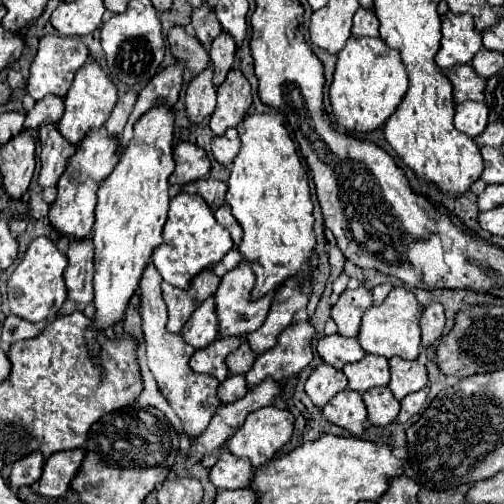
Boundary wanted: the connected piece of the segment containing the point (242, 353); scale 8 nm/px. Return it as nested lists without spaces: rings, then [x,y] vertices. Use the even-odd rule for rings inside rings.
[[[243,341],[243,345],[231,353],[231,357],[227,357],[227,367],[231,373],[247,373],[253,367],[255,361],[255,353],[253,349]]]

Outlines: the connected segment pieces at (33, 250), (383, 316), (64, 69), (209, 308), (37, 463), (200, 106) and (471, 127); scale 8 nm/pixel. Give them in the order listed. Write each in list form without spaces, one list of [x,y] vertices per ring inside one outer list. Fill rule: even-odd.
[[[47,237],[33,239],[23,261],[17,265],[17,269],[13,271],[7,283],[7,297],[9,297],[11,313],[27,321],[53,319],[59,313],[63,301],[67,299],[67,287],[63,281],[65,267],[67,267],[67,259],[51,239]]]
[[[395,287],[387,299],[379,307],[371,307],[365,311],[359,331],[359,343],[367,353],[383,355],[387,359],[399,355],[403,359],[417,359],[419,343],[421,343],[421,329],[419,329],[421,307],[415,295],[403,287]]]
[[[45,35],[39,41],[39,49],[31,61],[31,69],[29,69],[29,81],[27,81],[27,91],[29,95],[39,101],[45,95],[53,93],[59,97],[65,97],[65,93],[69,91],[71,83],[73,83],[73,75],[79,67],[85,65],[89,57],[89,49],[75,37],[63,37],[63,35]]]
[[[211,295],[209,299],[205,299],[191,315],[191,319],[185,323],[181,337],[193,345],[195,349],[203,349],[207,347],[217,331],[219,331],[219,323],[217,323],[217,313],[215,313],[215,297]]]
[[[31,453],[27,457],[21,457],[11,467],[11,477],[9,477],[11,487],[19,489],[23,485],[33,485],[41,477],[41,469],[43,469],[43,455],[41,453]]]
[[[211,65],[199,73],[199,77],[193,77],[187,93],[185,93],[185,107],[187,115],[193,123],[201,123],[205,117],[209,117],[215,109],[217,89],[213,85],[213,69]]]
[[[467,101],[455,107],[455,127],[471,137],[477,137],[479,133],[483,133],[483,129],[487,127],[487,121],[489,121],[489,111],[485,103]]]

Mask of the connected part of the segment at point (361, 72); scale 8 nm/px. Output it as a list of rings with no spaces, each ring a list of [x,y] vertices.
[[[351,37],[337,53],[337,67],[329,89],[331,107],[337,123],[347,131],[373,131],[381,127],[403,99],[409,77],[397,49],[391,49],[381,37]]]

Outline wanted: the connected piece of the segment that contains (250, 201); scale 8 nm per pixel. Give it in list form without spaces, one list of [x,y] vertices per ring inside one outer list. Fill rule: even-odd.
[[[255,113],[247,115],[243,119],[243,133],[241,133],[241,149],[231,165],[231,177],[227,181],[227,197],[225,201],[231,205],[231,211],[235,219],[243,227],[243,241],[239,245],[239,251],[249,263],[257,263],[263,269],[255,269],[257,283],[251,291],[251,297],[263,297],[269,291],[273,291],[279,283],[289,279],[295,273],[307,271],[307,261],[311,257],[311,251],[315,249],[315,235],[313,235],[313,203],[311,203],[311,191],[307,183],[307,171],[301,163],[301,157],[297,155],[297,147],[293,139],[289,137],[283,117],[279,113]]]

